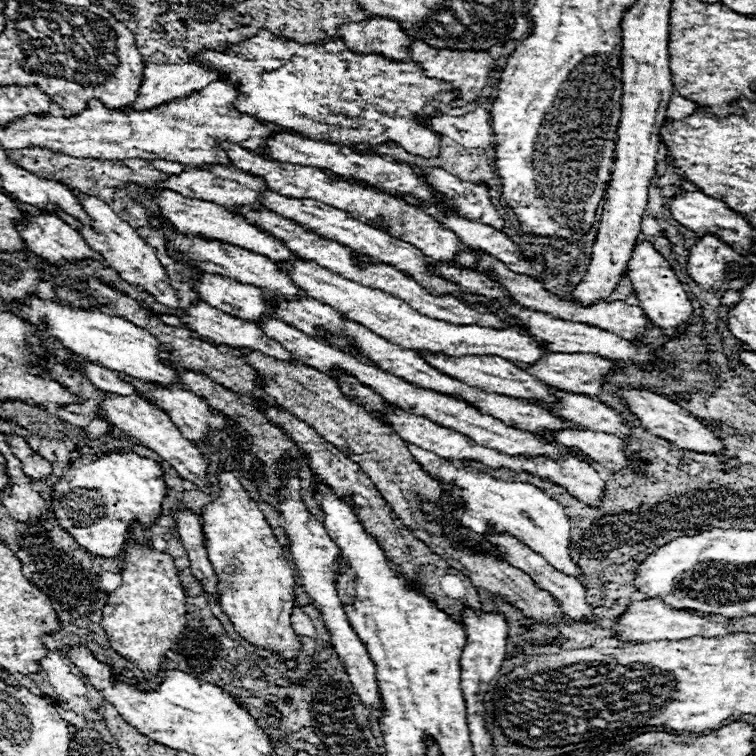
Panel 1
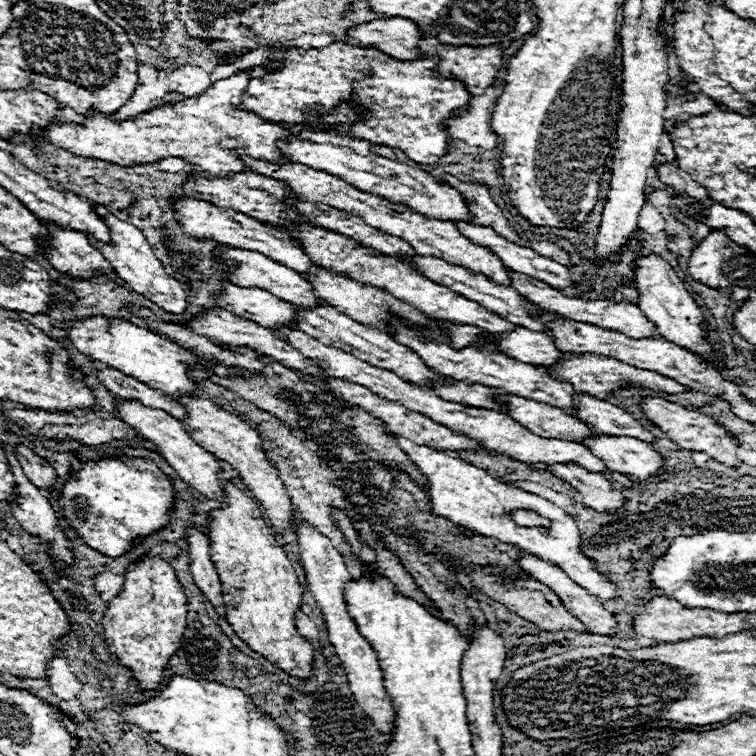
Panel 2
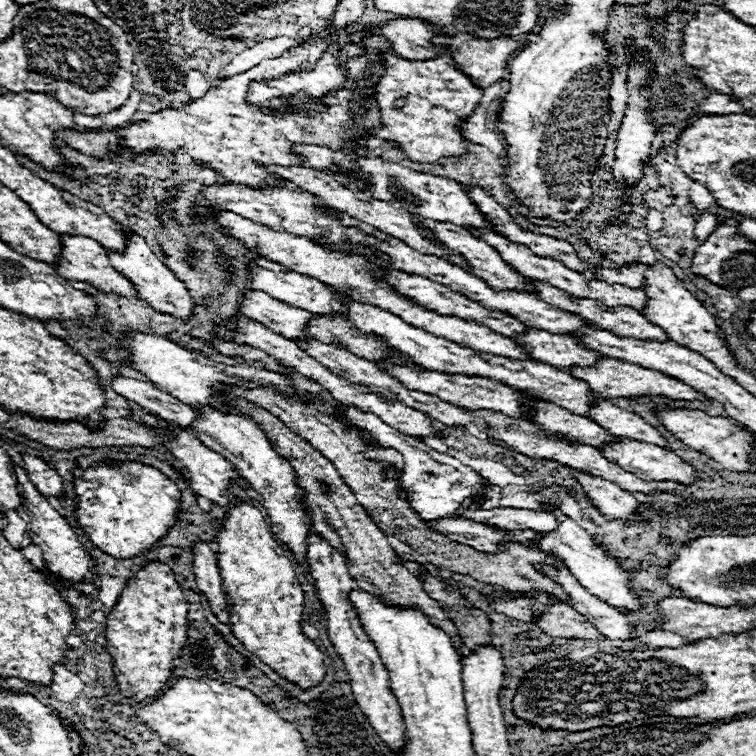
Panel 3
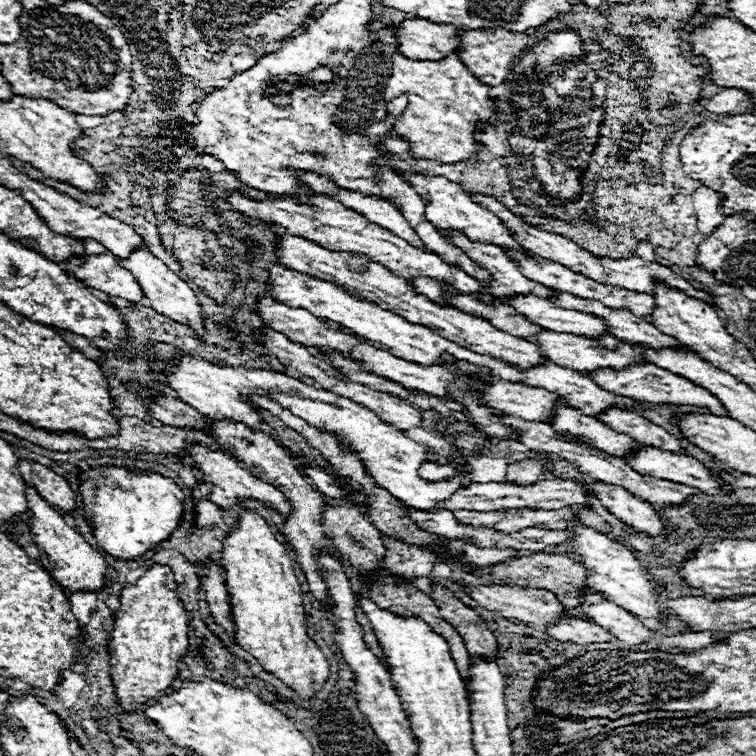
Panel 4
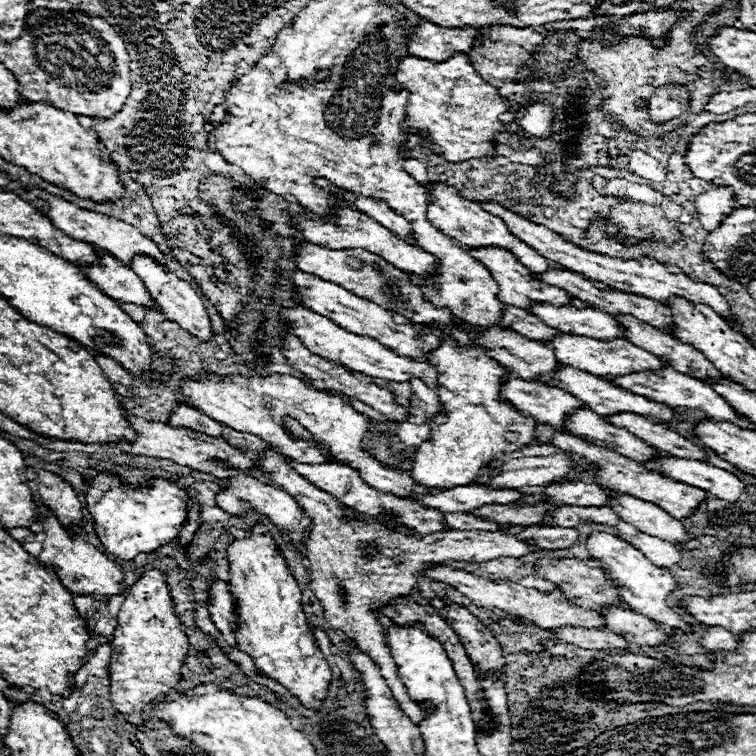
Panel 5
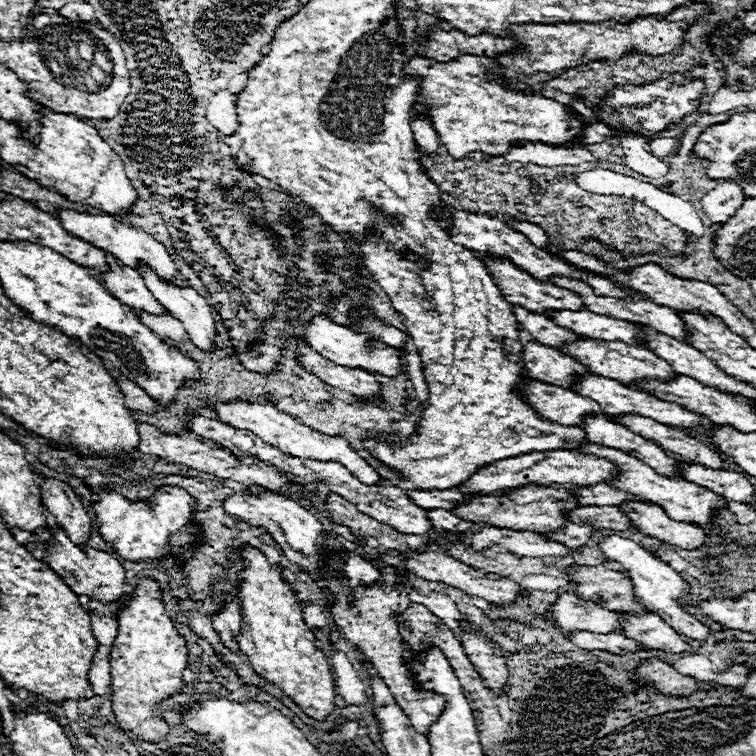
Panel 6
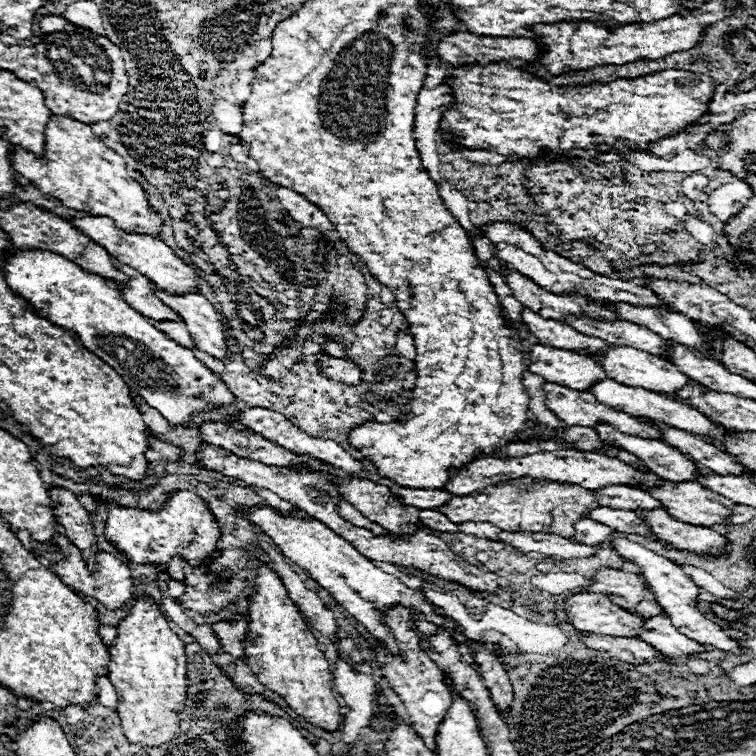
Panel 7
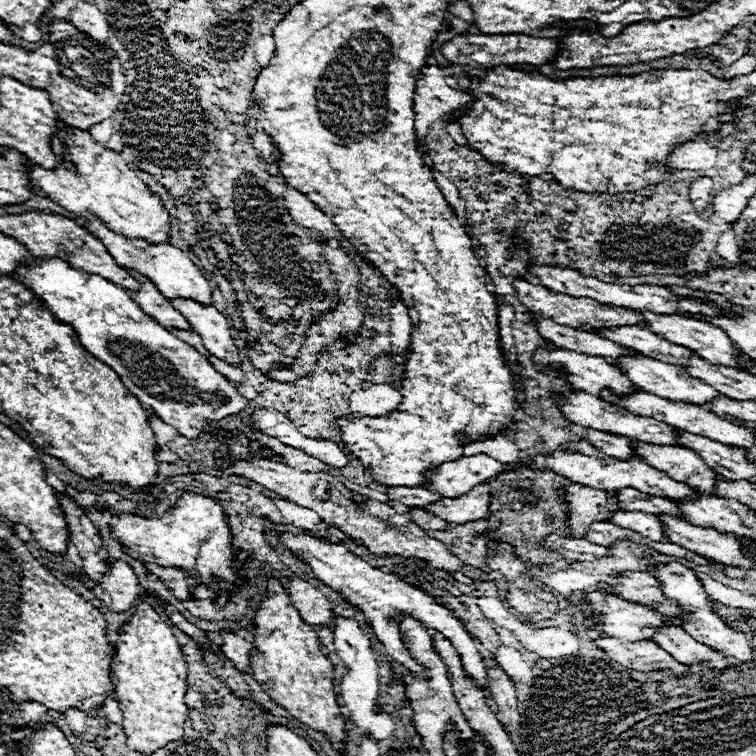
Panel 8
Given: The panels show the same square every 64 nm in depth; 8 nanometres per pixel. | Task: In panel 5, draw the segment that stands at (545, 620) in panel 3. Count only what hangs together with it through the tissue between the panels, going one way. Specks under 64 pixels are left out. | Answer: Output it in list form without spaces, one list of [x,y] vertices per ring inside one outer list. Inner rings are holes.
[[[558,628],[552,630],[562,642],[570,642],[578,648],[586,650],[626,650],[628,642],[620,634],[612,634],[608,630],[586,630],[586,628]]]

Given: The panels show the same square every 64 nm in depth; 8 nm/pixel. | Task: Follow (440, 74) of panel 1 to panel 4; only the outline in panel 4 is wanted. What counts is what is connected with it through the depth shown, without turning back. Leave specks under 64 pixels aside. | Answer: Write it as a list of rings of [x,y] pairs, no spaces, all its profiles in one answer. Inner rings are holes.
[[[492,28],[492,30],[470,30],[464,32],[462,36],[462,48],[458,50],[460,60],[472,70],[472,74],[482,80],[484,84],[490,86],[498,86],[506,80],[512,78],[512,62],[516,62],[516,58],[524,56],[524,52],[532,46],[530,34],[526,32],[508,32],[504,28]]]

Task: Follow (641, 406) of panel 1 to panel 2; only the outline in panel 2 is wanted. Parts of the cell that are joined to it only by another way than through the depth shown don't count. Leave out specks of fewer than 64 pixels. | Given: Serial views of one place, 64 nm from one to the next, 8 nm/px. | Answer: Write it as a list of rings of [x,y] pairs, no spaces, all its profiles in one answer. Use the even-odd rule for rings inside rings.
[[[644,398],[642,410],[644,410],[646,418],[652,424],[656,424],[662,432],[666,432],[670,436],[670,440],[674,440],[680,448],[694,450],[694,452],[704,452],[704,454],[708,454],[710,458],[718,460],[724,466],[740,468],[742,462],[736,456],[736,452],[738,452],[738,440],[736,440],[736,436],[732,432],[728,432],[726,426],[718,424],[716,420],[712,420],[710,416],[700,414],[696,410],[682,408],[682,406],[672,404],[672,402],[666,402],[664,398]]]

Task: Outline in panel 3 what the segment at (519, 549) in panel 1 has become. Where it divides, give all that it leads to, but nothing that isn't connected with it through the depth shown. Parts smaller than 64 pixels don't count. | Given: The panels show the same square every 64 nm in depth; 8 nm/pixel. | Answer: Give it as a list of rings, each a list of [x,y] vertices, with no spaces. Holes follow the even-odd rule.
[[[536,564],[536,568],[544,570],[550,578],[560,582],[568,594],[574,594],[574,596],[570,596],[572,598],[570,606],[576,612],[580,612],[588,622],[592,622],[600,632],[604,632],[606,638],[610,638],[610,640],[636,640],[638,638],[636,626],[628,622],[624,612],[602,602],[594,594],[590,594],[586,588],[582,588],[568,570],[558,572],[552,566],[542,568],[540,564]]]

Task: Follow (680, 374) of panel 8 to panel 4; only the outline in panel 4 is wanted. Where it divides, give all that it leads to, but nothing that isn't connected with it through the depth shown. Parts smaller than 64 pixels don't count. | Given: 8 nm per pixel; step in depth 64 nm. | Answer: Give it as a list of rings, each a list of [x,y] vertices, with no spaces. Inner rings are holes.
[[[550,330],[540,332],[534,342],[550,358],[550,362],[554,362],[558,366],[564,366],[564,368],[580,370],[580,372],[594,372],[594,370],[600,370],[600,368],[628,368],[632,364],[650,364],[648,360],[644,360],[644,356],[640,356],[640,352],[636,352],[626,342],[620,342],[618,348],[608,350],[602,344],[596,344],[596,340],[592,340],[592,338],[574,336],[574,334],[558,334],[558,332],[550,332]]]

